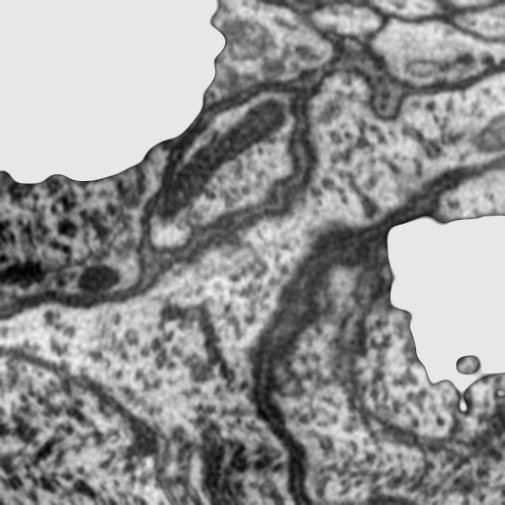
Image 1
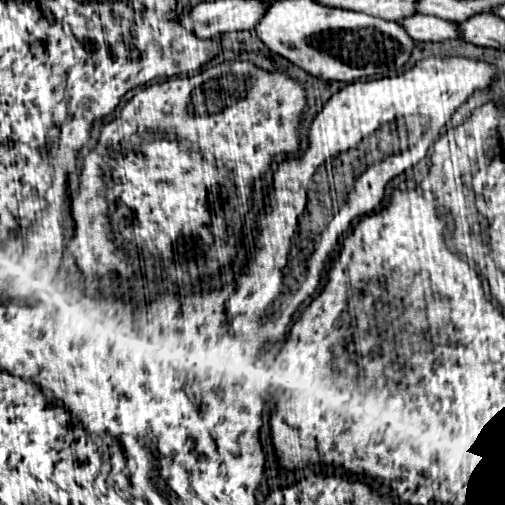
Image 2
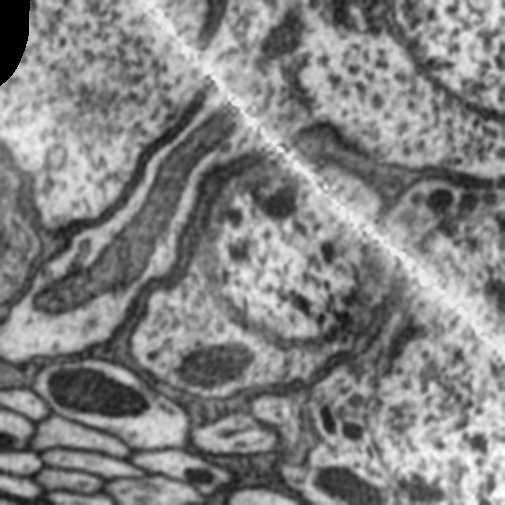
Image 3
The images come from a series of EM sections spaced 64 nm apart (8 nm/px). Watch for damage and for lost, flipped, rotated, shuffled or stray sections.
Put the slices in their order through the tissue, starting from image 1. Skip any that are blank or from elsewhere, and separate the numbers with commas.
1, 2, 3

